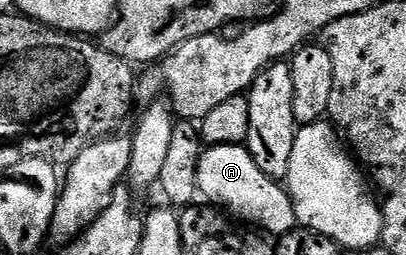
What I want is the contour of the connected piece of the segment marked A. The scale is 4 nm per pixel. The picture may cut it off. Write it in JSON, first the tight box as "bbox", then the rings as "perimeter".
{"bbox":[197,144,298,237],"perimeter":[[[240,144],[209,146],[202,151],[197,191],[202,197],[206,196],[209,199],[206,201],[210,205],[232,214],[238,221],[246,220],[246,222],[241,222],[270,237],[286,236],[288,232],[294,231],[298,227],[293,200],[288,191],[278,181],[263,174],[263,170],[259,170],[259,166],[255,162],[255,158],[251,158],[248,147]]]}

